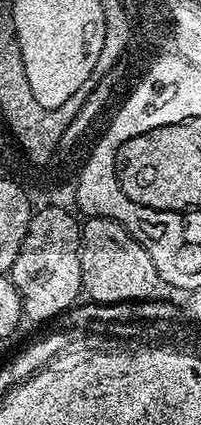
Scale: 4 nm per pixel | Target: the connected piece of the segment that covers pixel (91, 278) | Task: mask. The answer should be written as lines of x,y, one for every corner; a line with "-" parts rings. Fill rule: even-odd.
91,217
81,227
81,281
86,298
93,303
137,303
150,299
156,294
155,286
160,286
161,280
153,265
153,257
136,239
117,221

